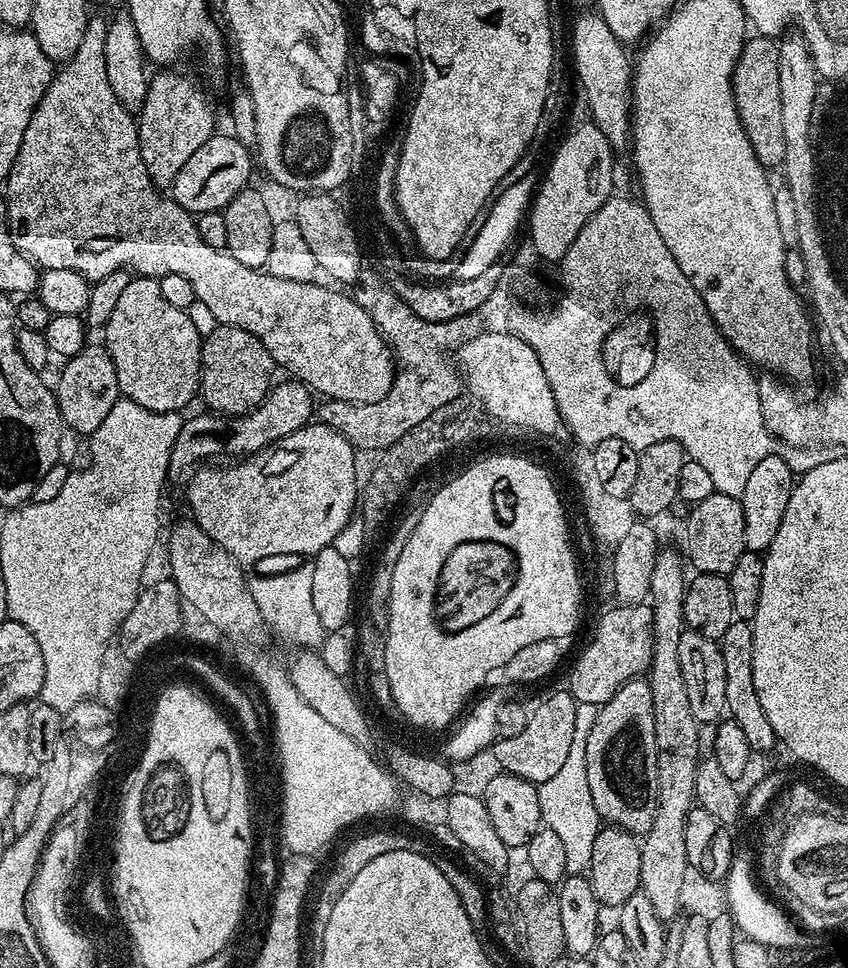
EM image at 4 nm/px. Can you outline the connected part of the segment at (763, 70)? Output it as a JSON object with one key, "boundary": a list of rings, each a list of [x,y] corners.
{"boundary":[[[759,34],[745,39],[744,49],[736,63],[736,69],[732,71],[732,92],[736,96],[736,109],[740,115],[742,126],[746,130],[746,138],[750,138],[750,146],[754,146],[754,154],[758,162],[763,164],[765,169],[773,170],[783,165],[786,154],[786,140],[782,132],[782,97],[781,83],[779,81],[779,48],[780,45],[771,36]]]}

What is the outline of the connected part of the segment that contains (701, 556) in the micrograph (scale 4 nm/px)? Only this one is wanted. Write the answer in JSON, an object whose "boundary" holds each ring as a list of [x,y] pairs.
{"boundary":[[[715,492],[710,498],[702,498],[702,502],[691,505],[688,511],[688,525],[684,528],[684,544],[688,547],[686,560],[696,567],[697,573],[718,574],[727,576],[738,558],[746,551],[744,533],[746,522],[742,518],[742,506],[739,499],[727,497],[726,494]]]}

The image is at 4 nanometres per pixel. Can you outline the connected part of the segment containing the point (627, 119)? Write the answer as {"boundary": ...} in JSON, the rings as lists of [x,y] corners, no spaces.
{"boundary":[[[584,10],[572,24],[572,60],[576,63],[576,76],[588,103],[591,123],[606,134],[613,149],[627,149],[632,138],[632,78],[634,64],[626,53],[625,45],[614,38],[614,30],[606,26],[599,11]]]}

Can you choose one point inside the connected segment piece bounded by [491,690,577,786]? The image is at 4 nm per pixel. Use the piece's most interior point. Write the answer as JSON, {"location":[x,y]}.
{"location":[536,753]}

